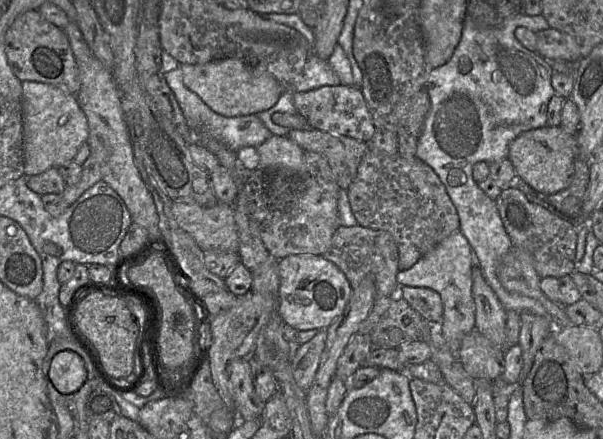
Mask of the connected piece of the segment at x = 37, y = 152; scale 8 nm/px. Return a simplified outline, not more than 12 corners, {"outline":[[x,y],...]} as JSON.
{"outline":[[21,85],[24,175],[73,161],[89,135],[77,97]]}

